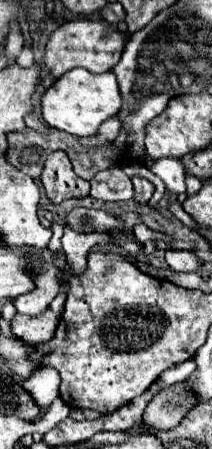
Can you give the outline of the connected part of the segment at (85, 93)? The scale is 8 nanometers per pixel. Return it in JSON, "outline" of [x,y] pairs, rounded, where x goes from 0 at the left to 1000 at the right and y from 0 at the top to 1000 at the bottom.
{"outline":[[[340,154],[198,207],[189,229],[198,229],[198,265],[217,269],[226,283],[311,292],[358,305],[396,305],[453,301],[462,283],[557,252],[575,220],[528,158],[443,167],[406,154]]]}

